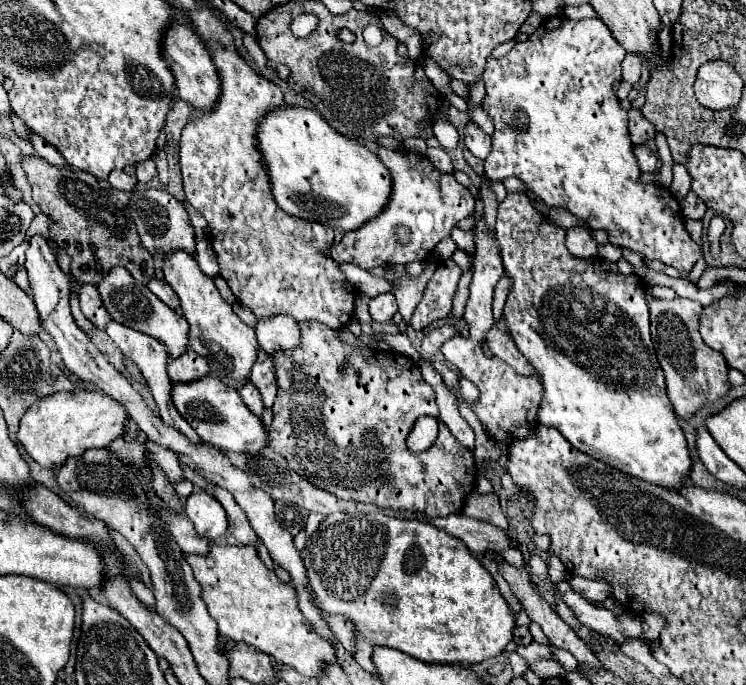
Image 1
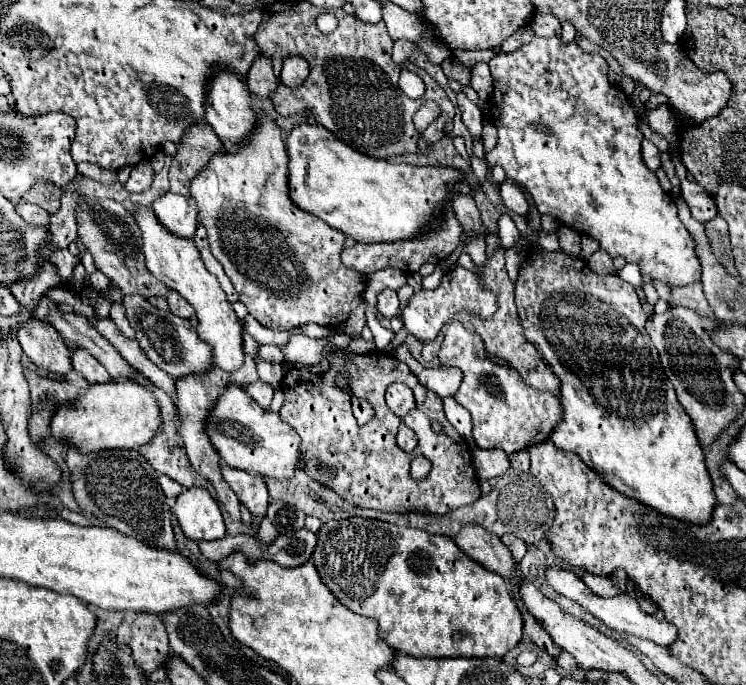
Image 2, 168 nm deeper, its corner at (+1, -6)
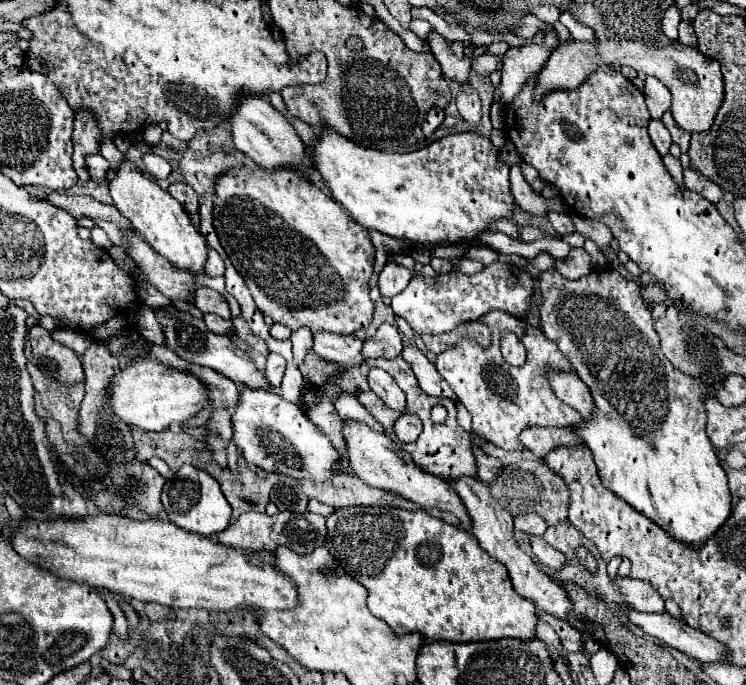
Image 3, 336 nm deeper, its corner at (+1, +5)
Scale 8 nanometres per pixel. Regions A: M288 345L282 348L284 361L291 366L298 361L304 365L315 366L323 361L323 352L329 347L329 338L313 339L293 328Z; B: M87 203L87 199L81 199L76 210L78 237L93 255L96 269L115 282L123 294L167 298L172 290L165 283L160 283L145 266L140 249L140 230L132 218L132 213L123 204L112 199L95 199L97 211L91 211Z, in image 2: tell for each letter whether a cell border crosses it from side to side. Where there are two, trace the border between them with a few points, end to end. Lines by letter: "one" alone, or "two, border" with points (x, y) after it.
A: one
B: one

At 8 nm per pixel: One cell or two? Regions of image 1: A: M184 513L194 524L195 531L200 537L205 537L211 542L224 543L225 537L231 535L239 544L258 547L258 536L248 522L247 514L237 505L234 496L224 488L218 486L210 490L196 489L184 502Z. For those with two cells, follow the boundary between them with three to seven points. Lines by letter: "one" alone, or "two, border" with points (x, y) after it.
A: two, border (212, 491), (213, 496), (226, 513), (228, 523), (226, 531), (228, 534)

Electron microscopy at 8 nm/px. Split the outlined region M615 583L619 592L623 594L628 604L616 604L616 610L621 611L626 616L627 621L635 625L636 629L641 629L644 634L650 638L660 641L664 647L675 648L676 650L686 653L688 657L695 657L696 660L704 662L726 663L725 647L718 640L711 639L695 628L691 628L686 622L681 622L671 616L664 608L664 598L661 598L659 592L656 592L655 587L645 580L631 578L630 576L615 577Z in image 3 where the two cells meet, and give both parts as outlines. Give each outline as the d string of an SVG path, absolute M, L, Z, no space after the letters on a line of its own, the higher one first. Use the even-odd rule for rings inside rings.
M630 576L615 577L619 592L623 594L628 605L641 612L664 612L664 598L661 598L655 587L645 580L631 578Z
M616 604L616 610L621 611L621 613L626 616L627 621L632 625L635 625L636 629L640 628L645 632L645 635L650 636L650 638L655 639L656 641L660 641L660 644L664 644L664 647L675 648L682 653L686 653L686 656L695 657L696 660L699 661L726 663L726 650L723 644L718 640L711 639L711 636L707 636L706 634L703 634L703 632L691 628L689 624L681 622L681 620L678 620L675 616L671 616L667 611L658 613L641 612L628 604Z

